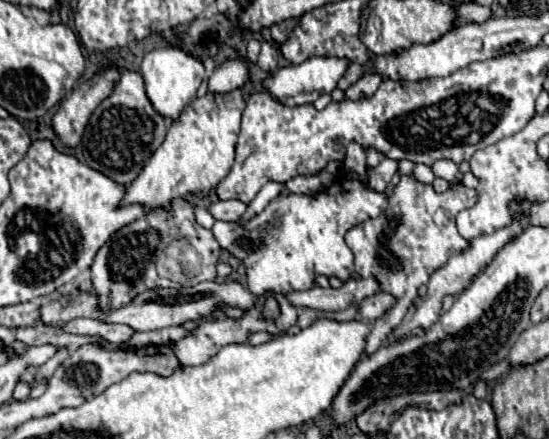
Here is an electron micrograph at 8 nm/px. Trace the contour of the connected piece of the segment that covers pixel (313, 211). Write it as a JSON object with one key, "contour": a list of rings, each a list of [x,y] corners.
{"contour":[[[349,176],[337,178],[325,190],[317,194],[281,194],[267,204],[267,208],[253,216],[249,222],[215,222],[211,232],[219,246],[227,250],[231,256],[239,258],[247,268],[247,290],[255,296],[261,294],[291,294],[313,288],[315,276],[337,276],[343,282],[349,280],[353,270],[353,252],[345,244],[345,230],[349,226],[357,226],[369,218],[377,218],[387,208],[387,194],[371,190],[365,182],[353,180]]]}

